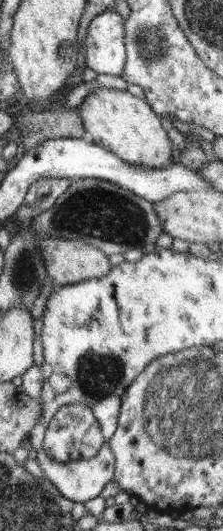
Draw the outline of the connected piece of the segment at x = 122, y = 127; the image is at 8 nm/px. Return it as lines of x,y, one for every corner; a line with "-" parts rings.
98,88
90,91
80,106
80,118
88,139
136,166
162,169
172,161
172,141
162,128
161,116
141,98
128,91

